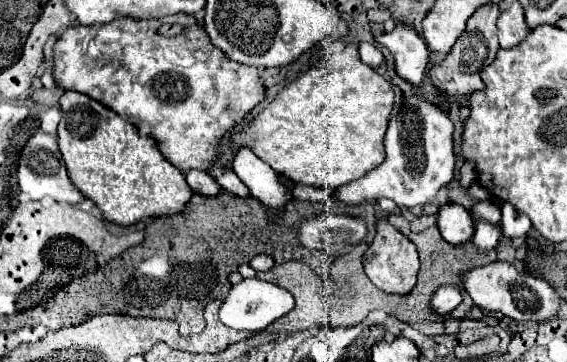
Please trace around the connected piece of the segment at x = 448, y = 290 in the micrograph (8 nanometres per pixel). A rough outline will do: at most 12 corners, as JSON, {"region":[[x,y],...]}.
{"region":[[441,286],[431,299],[437,314],[449,314],[461,304],[456,286]]}

